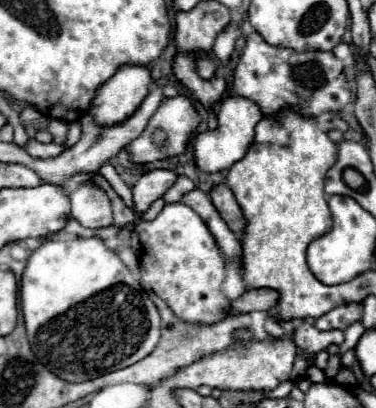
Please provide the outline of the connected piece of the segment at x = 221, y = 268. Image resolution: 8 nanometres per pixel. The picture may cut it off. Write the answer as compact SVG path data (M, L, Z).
M183 202L165 204L165 208L157 214L157 218L137 222L131 234L133 234L133 250L139 264L141 282L145 282L161 300L165 300L177 318L195 326L211 326L229 316L231 300L221 292L221 284L227 276L225 258L217 246L217 240L205 226L205 220L195 210L185 206Z

